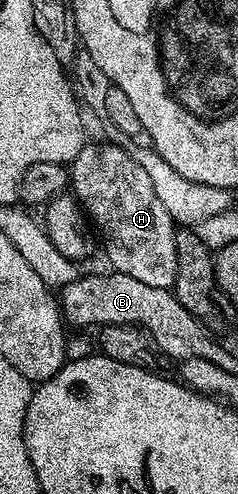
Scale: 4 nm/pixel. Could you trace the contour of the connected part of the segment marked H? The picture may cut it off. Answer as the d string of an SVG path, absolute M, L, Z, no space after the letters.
M85 142L80 153L74 155L69 166L71 190L79 202L79 206L86 212L89 220L100 229L99 238L104 241L104 249L110 261L110 267L142 281L144 285L153 288L173 288L176 277L175 233L177 231L174 219L160 202L160 197L149 180L148 173L138 163L131 153L126 153L120 146L110 143Z

